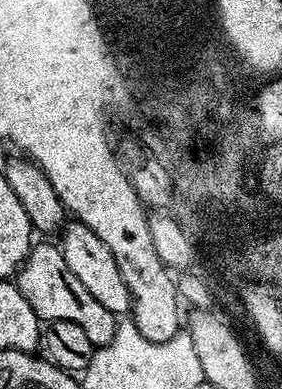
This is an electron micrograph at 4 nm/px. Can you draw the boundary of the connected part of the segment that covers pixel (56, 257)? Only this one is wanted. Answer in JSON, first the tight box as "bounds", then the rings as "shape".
{"bounds":[16,243,119,348],"shape":[[[35,243],[16,273],[16,283],[39,321],[76,322],[76,326],[82,327],[84,334],[88,334],[88,339],[94,343],[95,348],[103,348],[108,342],[112,342],[118,329],[119,317],[100,306],[100,302],[96,302],[96,298],[88,294],[88,289],[82,285],[80,278],[76,278],[72,270],[68,270],[68,262],[64,262],[64,254],[57,243]]]}

